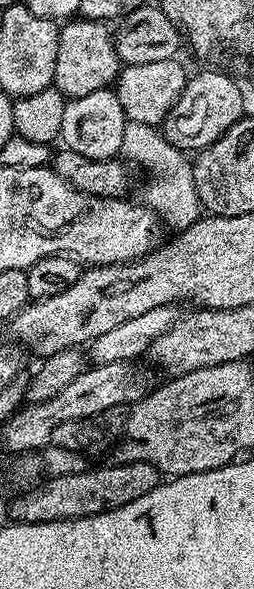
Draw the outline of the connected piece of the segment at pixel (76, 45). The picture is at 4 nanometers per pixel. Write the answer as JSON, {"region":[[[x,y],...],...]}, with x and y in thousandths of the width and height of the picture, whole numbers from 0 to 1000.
{"region":[[[280,32],[236,48],[213,149],[276,168],[449,146],[476,105],[453,85],[441,51],[409,37]]]}

